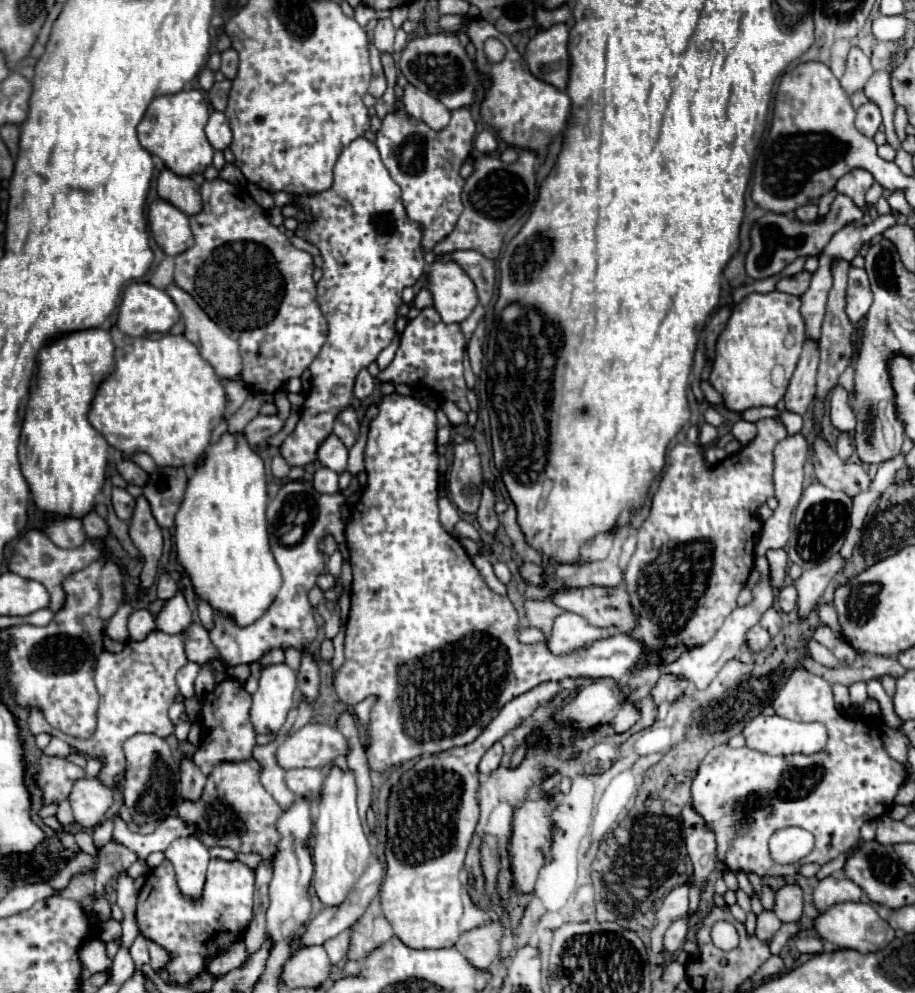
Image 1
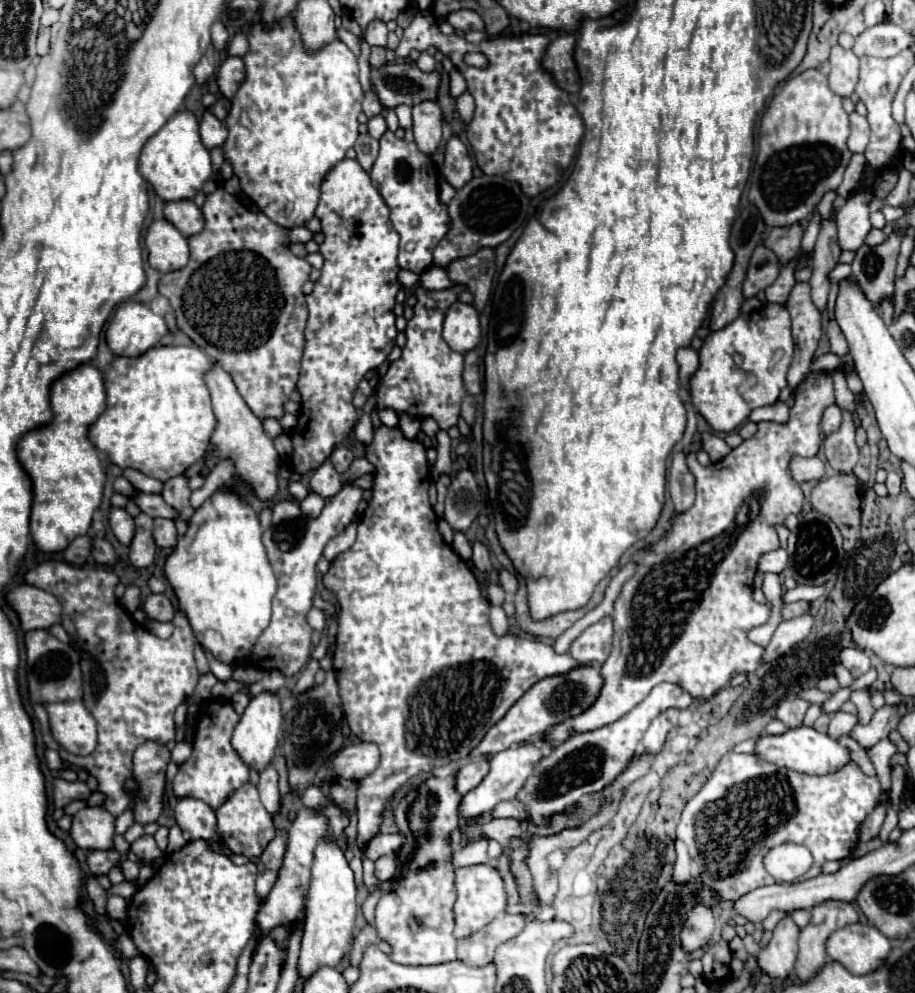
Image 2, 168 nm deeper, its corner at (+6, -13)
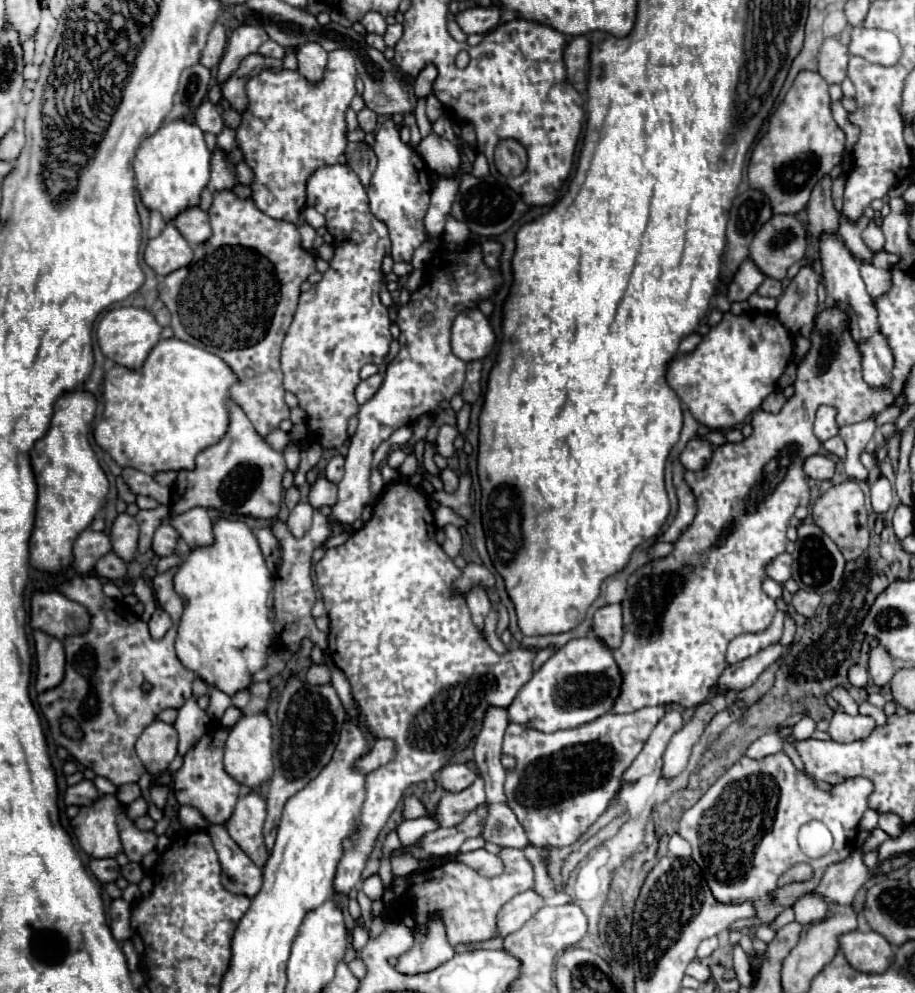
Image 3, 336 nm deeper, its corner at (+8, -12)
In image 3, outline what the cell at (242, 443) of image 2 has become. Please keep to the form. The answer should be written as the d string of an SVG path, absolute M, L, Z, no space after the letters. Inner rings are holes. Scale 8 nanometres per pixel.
M229 402L231 424L223 440L209 446L197 456L195 470L181 470L177 482L171 488L171 514L179 516L195 506L219 510L225 518L251 516L259 520L273 520L283 500L281 478L285 468L283 454L275 452L257 432L251 428L243 410Z

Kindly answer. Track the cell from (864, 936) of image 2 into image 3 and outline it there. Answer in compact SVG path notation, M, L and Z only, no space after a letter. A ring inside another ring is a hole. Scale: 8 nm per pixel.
M849 932L839 938L847 962L859 972L885 972L893 962L893 948L877 932Z

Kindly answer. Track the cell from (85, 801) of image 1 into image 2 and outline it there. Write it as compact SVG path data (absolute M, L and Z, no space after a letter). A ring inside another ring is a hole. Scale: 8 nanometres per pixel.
M85 807L73 815L71 837L81 849L111 849L115 817L103 807Z

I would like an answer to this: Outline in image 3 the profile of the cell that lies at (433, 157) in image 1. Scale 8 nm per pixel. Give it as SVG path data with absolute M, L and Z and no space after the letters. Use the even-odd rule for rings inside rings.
M387 118L375 134L373 152L377 156L377 170L373 172L369 184L369 208L371 214L381 220L391 238L391 256L395 262L411 262L415 248L425 242L423 218L429 208L431 176L429 168L423 164L421 156L399 138L399 130L391 118Z

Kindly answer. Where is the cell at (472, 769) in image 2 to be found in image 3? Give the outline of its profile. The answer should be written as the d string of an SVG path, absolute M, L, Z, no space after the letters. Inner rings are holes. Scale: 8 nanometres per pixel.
M449 764L441 770L441 776L439 776L443 788L449 792L465 790L467 786L471 786L475 782L475 778L477 778L477 774L471 772L465 764Z

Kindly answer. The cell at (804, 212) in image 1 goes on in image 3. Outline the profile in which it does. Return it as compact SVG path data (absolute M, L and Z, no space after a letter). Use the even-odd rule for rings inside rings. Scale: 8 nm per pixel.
M773 214L767 224L755 234L753 242L749 244L749 258L755 262L755 266L769 278L783 280L787 276L787 270L791 264L799 262L805 256L807 250L807 232L805 226L791 214Z

